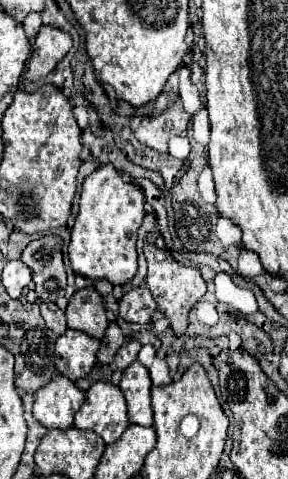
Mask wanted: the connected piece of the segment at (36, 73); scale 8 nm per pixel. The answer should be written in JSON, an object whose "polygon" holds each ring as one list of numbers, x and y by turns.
{"polygon":[[41,27,35,43,33,43,33,53,27,65,25,77,29,81,37,81,45,75,49,75,55,65,67,55,71,49,71,37,55,27]]}

